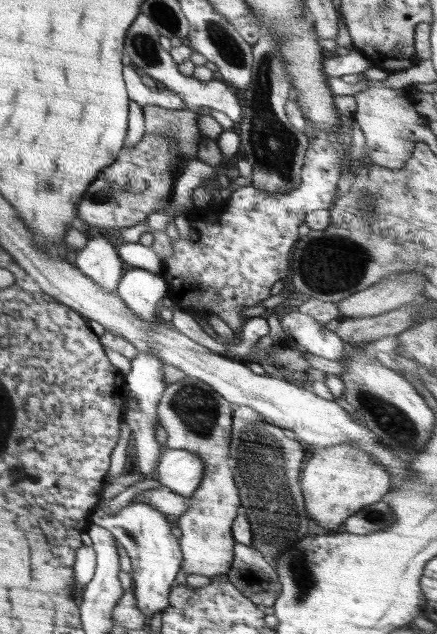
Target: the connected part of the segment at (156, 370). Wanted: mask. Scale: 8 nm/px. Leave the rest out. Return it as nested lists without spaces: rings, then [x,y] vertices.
[[[139,351],[137,356],[131,361],[131,371],[122,377],[122,385],[127,390],[132,392],[135,401],[137,402],[137,409],[131,410],[129,416],[124,417],[123,421],[129,425],[131,432],[134,434],[134,440],[131,444],[131,456],[136,460],[136,466],[141,477],[153,477],[155,468],[159,464],[159,458],[163,456],[161,444],[157,442],[155,437],[155,428],[159,424],[157,419],[157,405],[163,397],[163,390],[167,388],[165,383],[165,375],[163,375],[163,361],[149,351]]]

